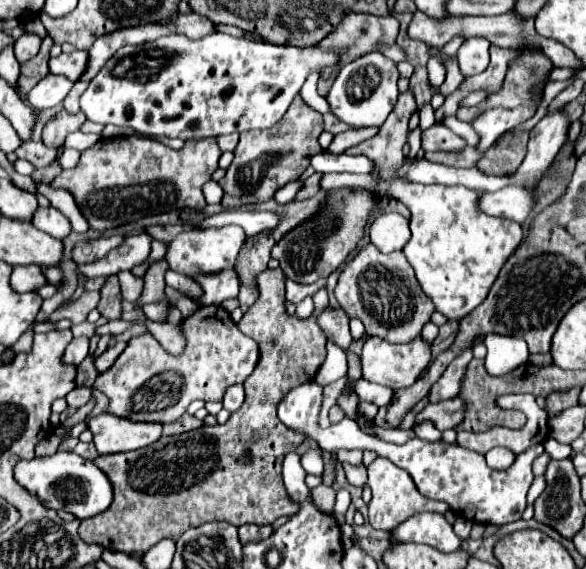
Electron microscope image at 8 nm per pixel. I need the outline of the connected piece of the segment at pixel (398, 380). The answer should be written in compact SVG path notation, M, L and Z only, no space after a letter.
M421 337L405 345L393 345L379 339L379 375L371 373L363 375L363 379L391 389L401 389L417 381L429 363L429 345L423 343Z

